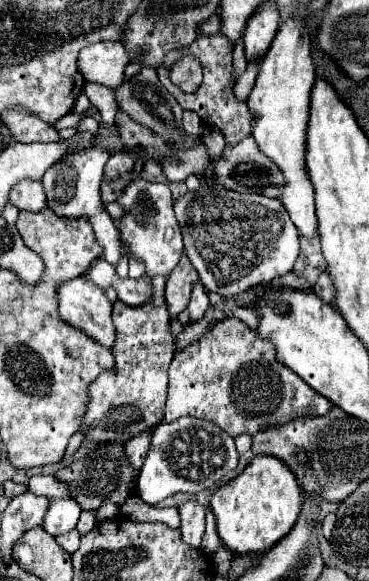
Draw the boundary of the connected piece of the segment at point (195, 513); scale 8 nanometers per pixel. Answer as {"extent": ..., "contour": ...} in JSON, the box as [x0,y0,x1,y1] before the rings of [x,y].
{"extent":[179,501,205,551],"contour":[[[187,501],[179,505],[179,511],[181,511],[183,541],[197,551],[205,551],[201,545],[201,539],[205,533],[205,507],[199,505],[197,501]]]}

